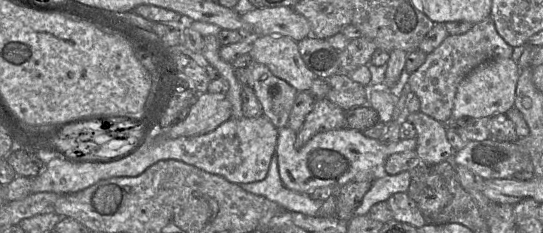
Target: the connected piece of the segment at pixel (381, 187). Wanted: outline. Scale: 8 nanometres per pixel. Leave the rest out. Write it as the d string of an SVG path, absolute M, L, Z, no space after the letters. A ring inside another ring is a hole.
M381 171L376 175L361 204L355 210L355 215L367 215L374 204L387 201L395 193L407 192L410 181L411 171L396 175L388 175Z

